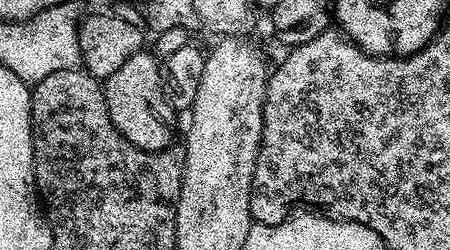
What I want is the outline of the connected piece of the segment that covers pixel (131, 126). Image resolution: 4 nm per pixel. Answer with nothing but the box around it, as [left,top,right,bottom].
[103,50,175,152]

